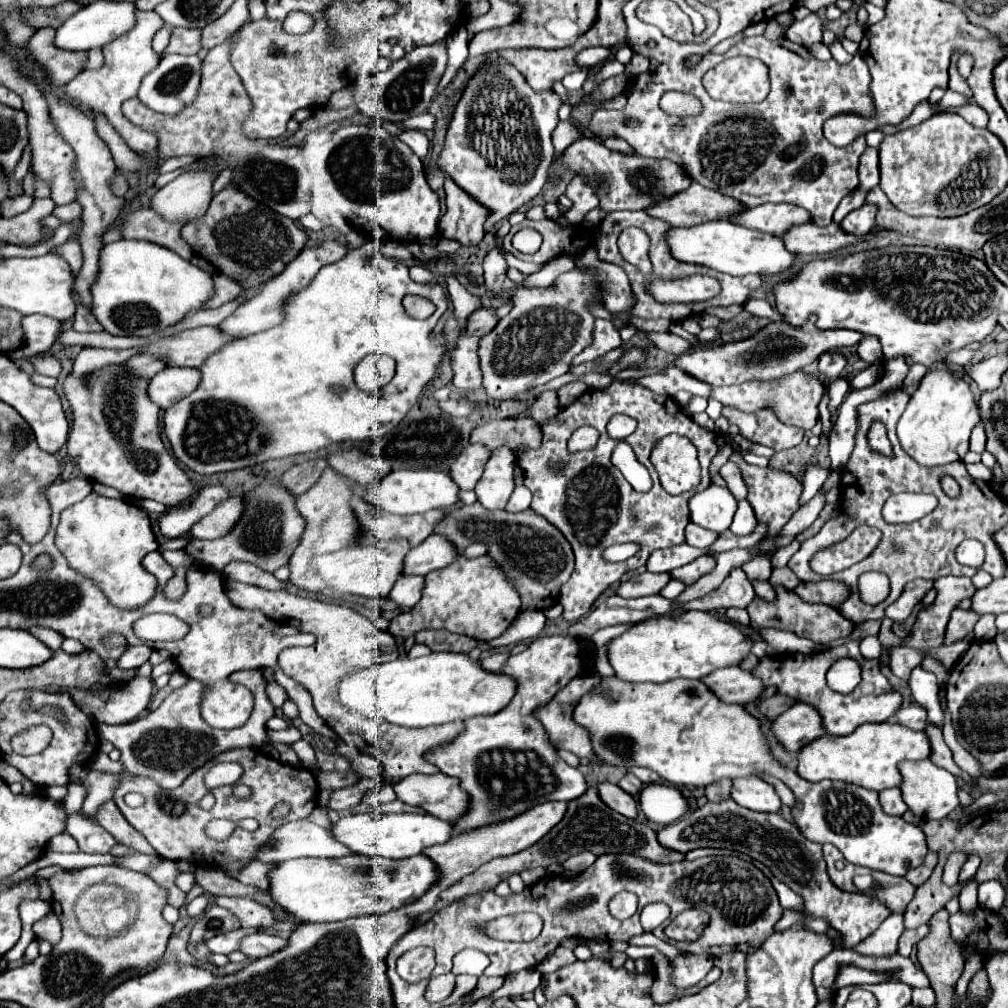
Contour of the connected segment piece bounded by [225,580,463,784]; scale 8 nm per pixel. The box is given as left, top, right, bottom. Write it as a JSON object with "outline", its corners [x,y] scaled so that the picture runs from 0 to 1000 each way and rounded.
{"outline":[[[225,575],[223,579],[225,579],[227,593],[233,601],[259,605],[263,607],[263,611],[271,613],[273,617],[279,615],[279,617],[291,619],[297,625],[307,627],[314,633],[314,637],[307,643],[281,645],[277,659],[281,667],[285,667],[285,671],[289,671],[291,675],[307,683],[314,708],[329,724],[332,724],[339,735],[353,741],[356,748],[368,748],[378,756],[382,776],[392,778],[410,766],[418,766],[418,768],[434,766],[434,762],[428,762],[426,758],[422,758],[420,746],[424,746],[424,742],[430,742],[430,738],[439,738],[439,734],[447,734],[447,730],[451,730],[451,726],[459,722],[457,716],[445,716],[445,718],[424,720],[424,722],[400,722],[400,720],[384,718],[380,714],[354,713],[348,709],[348,704],[334,696],[334,675],[336,673],[332,671],[328,673],[328,669],[348,669],[356,663],[366,663],[378,657],[388,657],[396,651],[392,633],[386,627],[376,625],[366,613],[342,601],[291,591],[283,585],[263,585],[263,583],[233,577],[233,575]]]}

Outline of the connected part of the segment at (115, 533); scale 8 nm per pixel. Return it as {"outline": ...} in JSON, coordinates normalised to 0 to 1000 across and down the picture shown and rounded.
{"outline":[[[90,488],[86,494],[61,508],[55,540],[68,562],[90,573],[114,603],[136,605],[156,587],[156,573],[140,562],[140,556],[144,550],[154,548],[158,540],[152,532],[146,508],[134,500]]]}

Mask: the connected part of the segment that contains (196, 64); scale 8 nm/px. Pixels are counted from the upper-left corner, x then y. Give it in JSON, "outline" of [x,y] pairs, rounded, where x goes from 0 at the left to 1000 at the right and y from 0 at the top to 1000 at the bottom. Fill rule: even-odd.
{"outline":[[[182,54],[160,56],[158,65],[142,77],[138,87],[138,99],[154,111],[172,113],[172,111],[178,111],[182,105],[186,105],[189,99],[193,99],[197,89],[197,79],[199,79],[197,56],[182,56]]]}

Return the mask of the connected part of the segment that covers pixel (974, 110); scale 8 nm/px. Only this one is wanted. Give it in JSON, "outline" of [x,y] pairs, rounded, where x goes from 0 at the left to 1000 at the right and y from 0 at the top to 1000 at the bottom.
{"outline":[[[962,103],[961,105],[941,106],[938,108],[940,111],[953,113],[961,123],[977,127],[980,123],[980,113],[977,109],[973,109],[969,103]]]}

